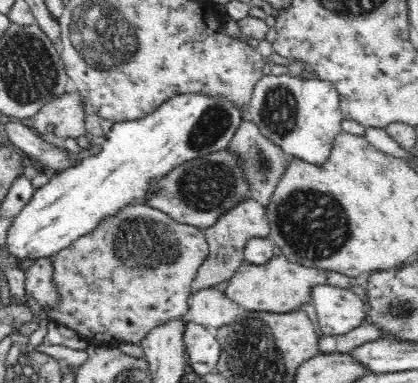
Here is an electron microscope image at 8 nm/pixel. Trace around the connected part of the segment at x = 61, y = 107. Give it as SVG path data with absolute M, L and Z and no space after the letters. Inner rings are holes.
M78 93L64 94L59 98L53 99L49 104L46 104L40 112L34 117L31 117L32 129L38 131L39 136L47 133L54 134L60 141L66 138L76 139L80 136L86 136L86 104L83 97Z

